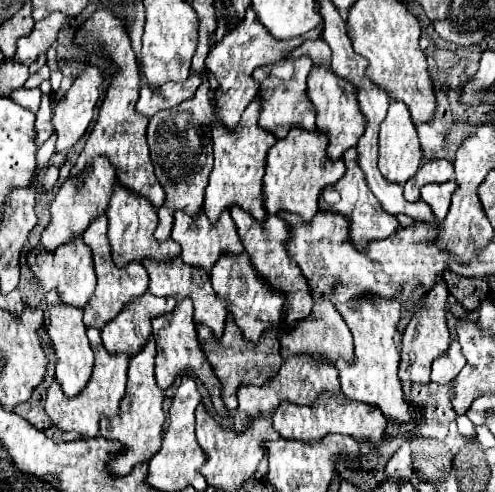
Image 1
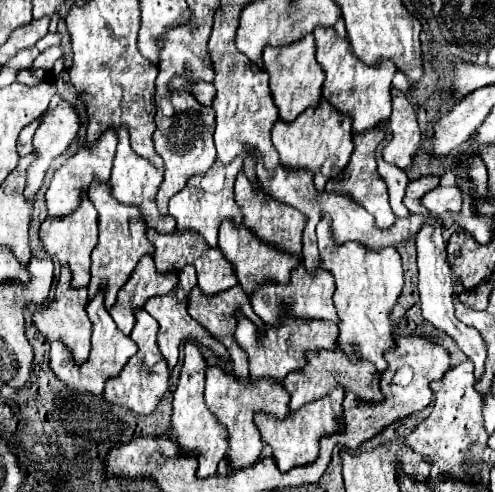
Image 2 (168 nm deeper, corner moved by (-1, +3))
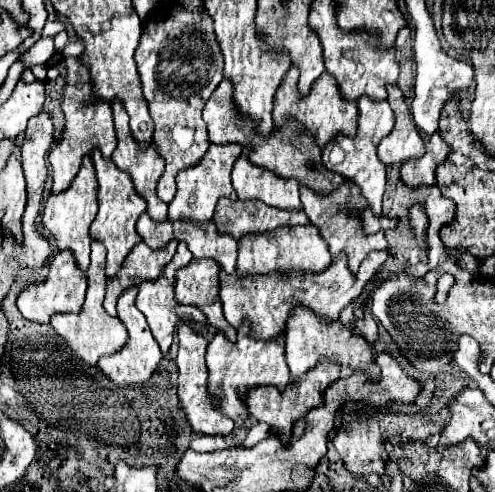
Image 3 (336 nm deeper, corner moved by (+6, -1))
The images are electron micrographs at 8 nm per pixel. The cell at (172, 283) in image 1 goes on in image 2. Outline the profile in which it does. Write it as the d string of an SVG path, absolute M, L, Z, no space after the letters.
M148 228L146 230L146 236L148 240L154 244L154 262L156 262L156 270L160 274L168 274L168 272L180 272L184 266L192 264L196 268L196 274L198 274L198 288L206 294L206 296L212 296L216 292L224 292L232 286L238 284L234 272L232 272L232 264L228 264L228 260L224 260L222 252L218 248L210 248L208 244L204 244L204 240L194 234L194 232L172 232L172 234L158 234L156 230Z

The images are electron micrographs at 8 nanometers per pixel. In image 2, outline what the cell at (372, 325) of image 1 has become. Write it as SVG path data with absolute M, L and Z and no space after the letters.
M324 214L316 228L316 234L318 234L320 264L336 280L334 304L340 316L338 346L348 356L350 362L366 360L376 366L378 374L382 374L388 366L384 354L394 348L390 314L404 286L400 254L394 248L384 248L380 252L368 252L366 248L360 248L360 244L356 242L334 246L328 226L330 226L330 220Z

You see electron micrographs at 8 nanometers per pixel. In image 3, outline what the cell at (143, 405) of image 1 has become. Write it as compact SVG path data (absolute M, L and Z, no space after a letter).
M137 286L129 288L129 292L123 292L121 300L117 300L117 316L121 318L121 322L129 332L125 348L121 348L121 352L115 352L113 356L103 356L99 360L99 368L105 372L107 378L111 378L117 384L139 384L149 380L163 358L159 344L153 340L153 334L149 332L149 324L145 324L145 316L141 316L141 312L135 308L135 298L137 298Z

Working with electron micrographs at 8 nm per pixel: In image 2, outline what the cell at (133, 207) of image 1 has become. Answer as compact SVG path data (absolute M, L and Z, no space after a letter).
M118 128L118 148L116 148L116 158L114 158L114 168L112 168L112 178L110 178L110 192L112 196L126 206L136 206L140 208L140 214L144 216L144 222L148 228L154 228L160 234L172 234L176 230L176 222L172 216L162 216L156 208L156 192L162 184L162 172L154 168L148 160L136 156L130 148L130 136L126 128Z

